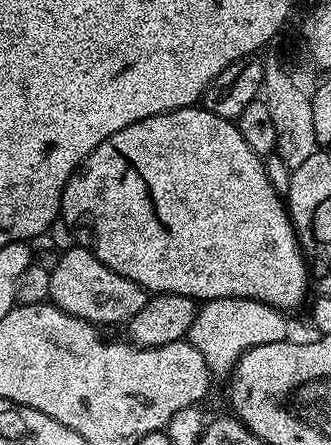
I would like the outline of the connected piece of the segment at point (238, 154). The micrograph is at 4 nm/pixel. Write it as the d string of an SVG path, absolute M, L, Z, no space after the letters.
M204 106L181 108L164 114L156 114L152 118L144 118L140 122L132 122L132 126L124 126L124 130L112 134L112 138L100 142L100 146L96 146L96 150L92 150L90 157L82 161L78 169L70 175L70 181L66 184L62 195L60 216L66 221L66 225L74 229L79 245L89 246L94 256L100 258L100 262L104 262L104 266L116 270L116 274L124 278L132 278L132 282L145 288L147 293L184 294L196 302L223 300L224 298L259 300L279 310L298 308L302 303L303 305L307 303L308 265L302 245L298 242L294 223L290 221L285 199L272 186L266 173L263 157L256 155L252 146L244 142L237 123L212 114Z

